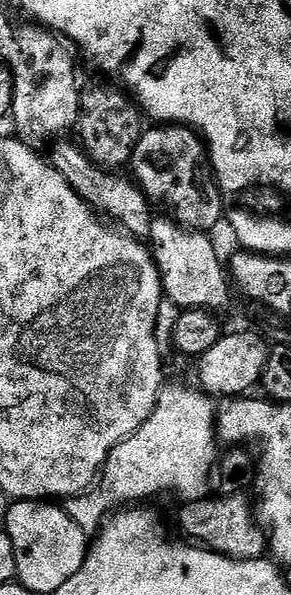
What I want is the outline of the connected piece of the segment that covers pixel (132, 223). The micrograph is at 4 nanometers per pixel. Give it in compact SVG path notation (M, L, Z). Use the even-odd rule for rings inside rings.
M67 142L56 143L50 149L51 156L49 155L51 167L58 170L61 178L65 178L65 182L69 182L76 194L100 217L114 222L122 231L136 238L150 237L153 205L142 187L126 175L123 177L123 174L112 174L106 168L96 168L95 163L88 158L78 143L63 143Z

